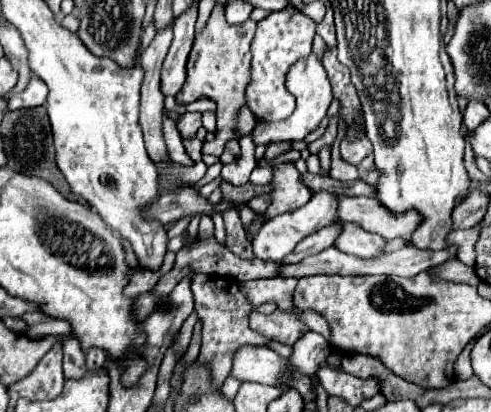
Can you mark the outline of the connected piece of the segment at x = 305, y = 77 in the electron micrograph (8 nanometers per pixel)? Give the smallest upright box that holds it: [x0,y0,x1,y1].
[253,53,333,145]

